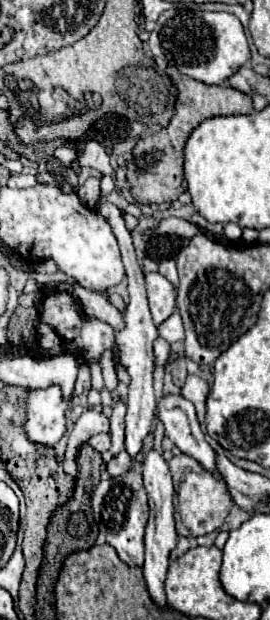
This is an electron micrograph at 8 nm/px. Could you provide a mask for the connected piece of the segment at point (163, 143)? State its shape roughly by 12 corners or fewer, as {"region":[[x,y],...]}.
{"region":[[175,67],[175,115],[139,139],[127,163],[141,205],[173,203],[187,189],[183,147],[215,115],[243,115],[251,99],[199,83]]}

